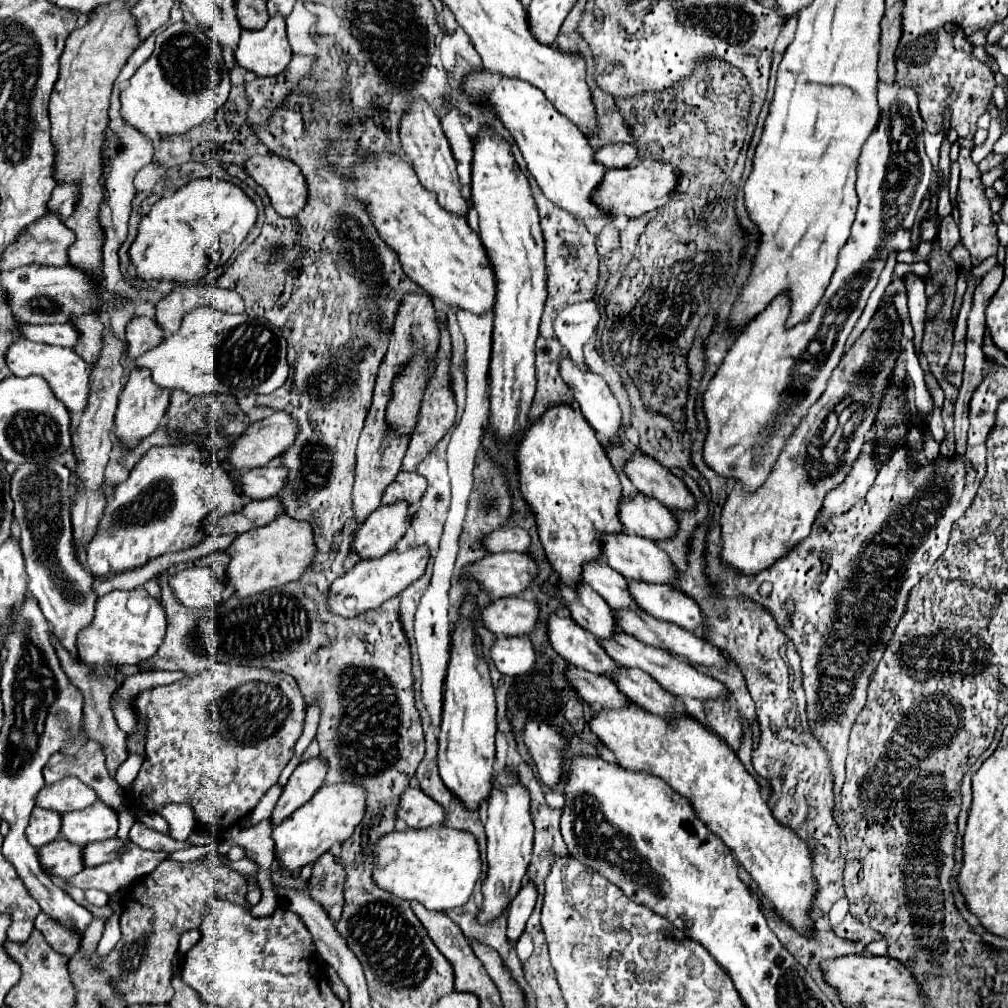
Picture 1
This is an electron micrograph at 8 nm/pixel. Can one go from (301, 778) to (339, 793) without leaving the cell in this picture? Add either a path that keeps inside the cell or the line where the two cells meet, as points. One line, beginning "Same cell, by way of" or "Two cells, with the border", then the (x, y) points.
Two cells, with the border (273, 827), (282, 824), (295, 810), (309, 802), (315, 795), (315, 792), (324, 785)

